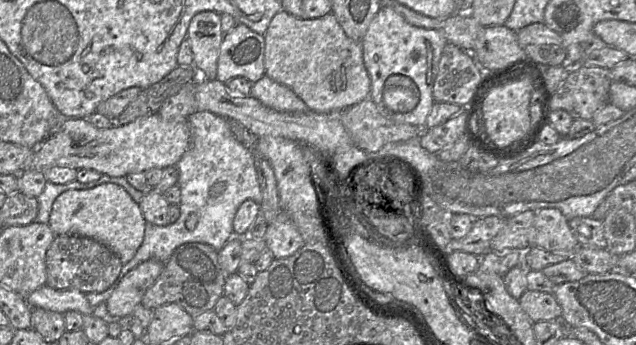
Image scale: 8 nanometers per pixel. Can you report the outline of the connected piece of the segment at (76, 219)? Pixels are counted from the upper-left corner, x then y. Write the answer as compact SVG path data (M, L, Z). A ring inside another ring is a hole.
M103 183L91 189L71 189L54 201L48 225L55 235L79 235L107 246L123 264L136 254L144 239L146 220L139 204L115 183Z

